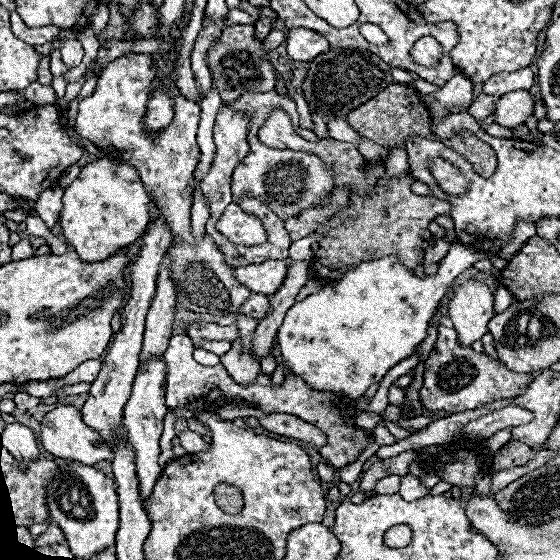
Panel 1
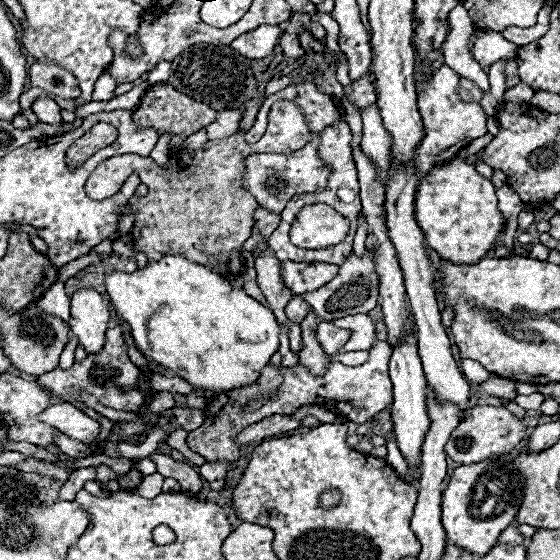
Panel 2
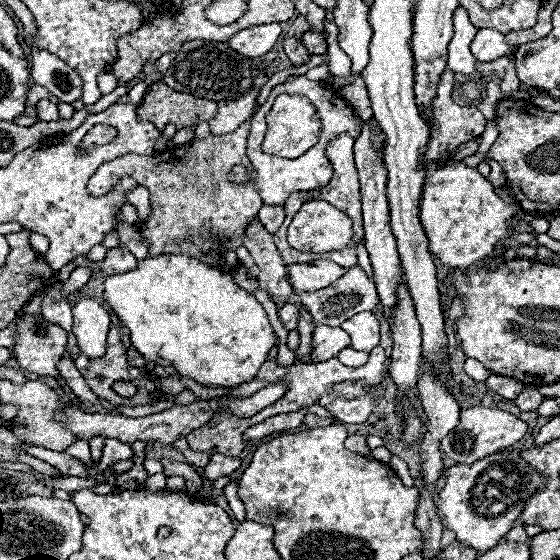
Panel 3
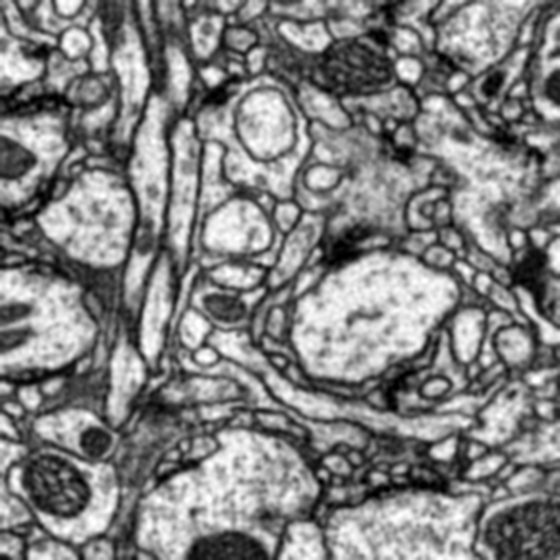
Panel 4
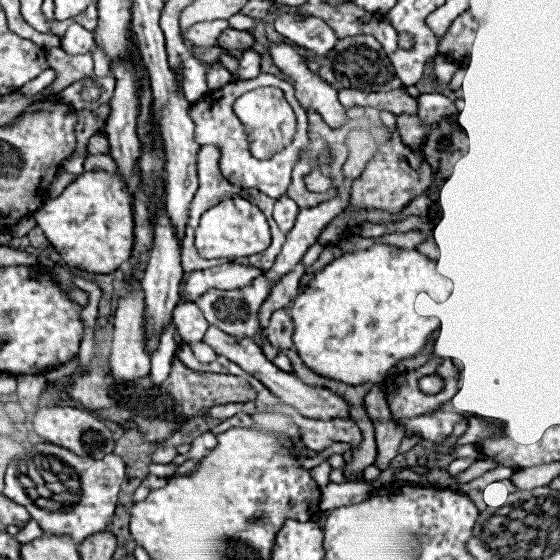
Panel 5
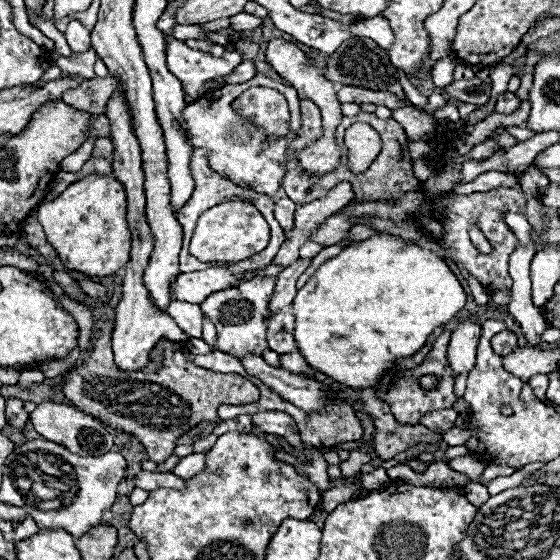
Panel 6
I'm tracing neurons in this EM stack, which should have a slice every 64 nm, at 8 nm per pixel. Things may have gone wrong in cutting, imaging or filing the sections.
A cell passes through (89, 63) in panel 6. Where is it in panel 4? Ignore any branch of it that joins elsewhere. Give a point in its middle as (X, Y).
(61, 72)

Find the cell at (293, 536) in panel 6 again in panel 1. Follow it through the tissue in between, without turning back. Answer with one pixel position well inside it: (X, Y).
(312, 549)

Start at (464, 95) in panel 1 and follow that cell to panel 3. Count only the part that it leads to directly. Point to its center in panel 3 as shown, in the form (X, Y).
(106, 82)

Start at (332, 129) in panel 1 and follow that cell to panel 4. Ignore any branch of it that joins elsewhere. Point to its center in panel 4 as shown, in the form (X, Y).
(316, 102)

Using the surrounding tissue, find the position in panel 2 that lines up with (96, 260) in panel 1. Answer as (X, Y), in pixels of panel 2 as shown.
(463, 260)

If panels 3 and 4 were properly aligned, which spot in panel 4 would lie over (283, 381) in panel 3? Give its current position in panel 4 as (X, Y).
(276, 381)

